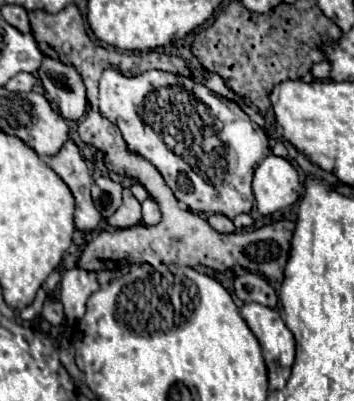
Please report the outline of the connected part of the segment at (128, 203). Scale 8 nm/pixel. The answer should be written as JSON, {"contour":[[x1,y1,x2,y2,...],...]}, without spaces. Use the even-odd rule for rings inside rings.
{"contour":[[123,188,123,206,107,220,111,226,117,226,117,228,129,228,141,222,141,204,129,192,129,188]]}

